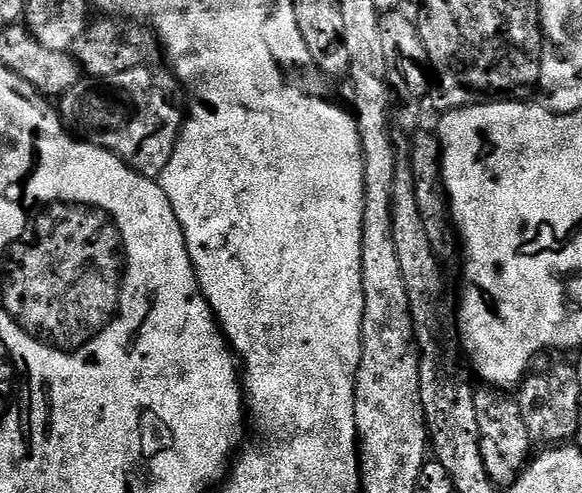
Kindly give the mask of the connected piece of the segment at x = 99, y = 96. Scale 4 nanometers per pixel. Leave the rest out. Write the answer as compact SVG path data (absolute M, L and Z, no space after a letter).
M146 68L79 81L62 95L57 106L57 117L71 135L113 155L123 166L143 176L161 175L184 121L183 113L170 103L169 96L154 83Z

